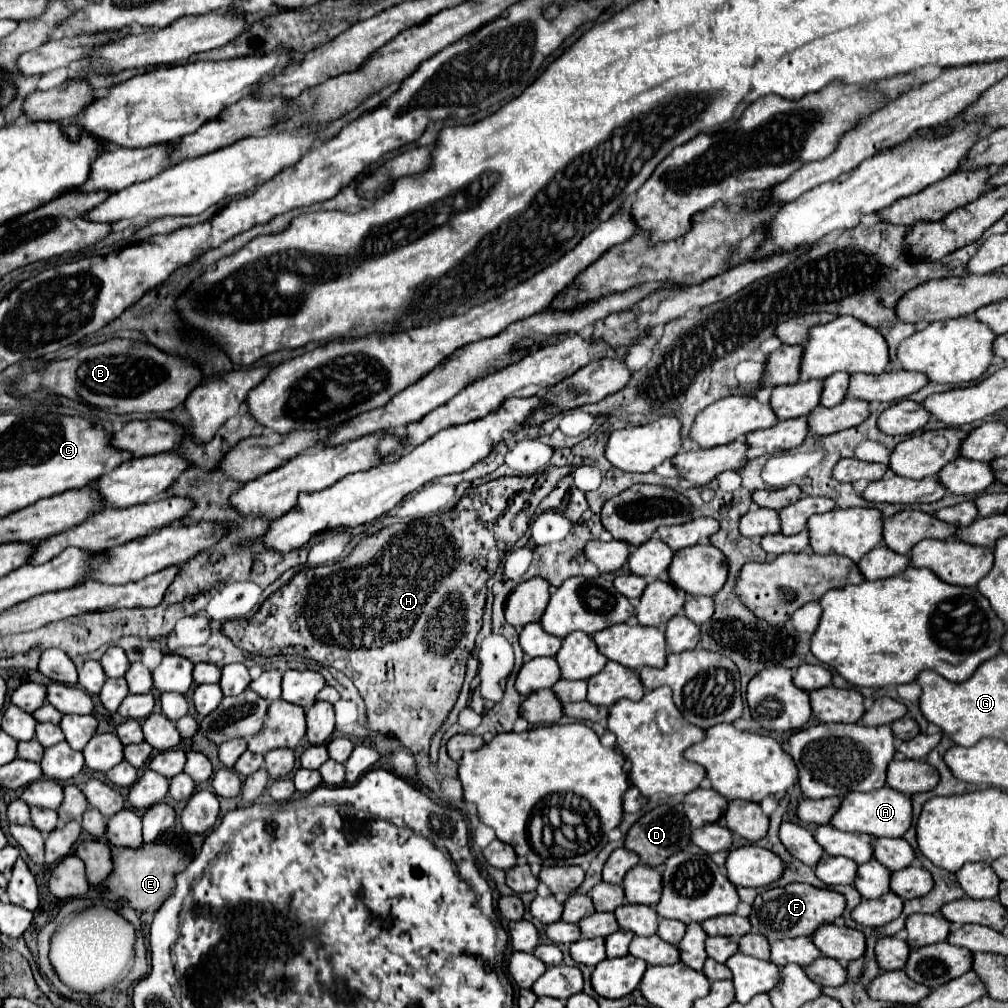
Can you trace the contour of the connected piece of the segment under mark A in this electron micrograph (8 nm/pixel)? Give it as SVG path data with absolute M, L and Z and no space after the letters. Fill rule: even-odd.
M883 786L873 792L849 792L841 800L841 806L837 814L833 814L829 824L835 826L837 830L845 830L845 832L859 830L875 838L881 836L901 838L911 826L911 798L905 794L897 794L897 790L889 790L889 786ZM855 826L867 826L867 828L855 828Z

